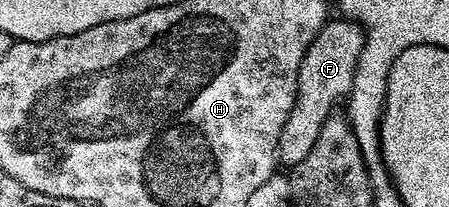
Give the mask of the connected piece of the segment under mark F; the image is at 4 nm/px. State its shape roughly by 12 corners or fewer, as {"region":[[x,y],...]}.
{"region":[[328,19],[297,74],[278,163],[309,158],[344,103],[363,28]]}

